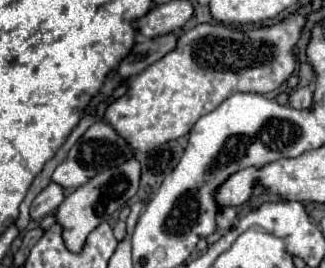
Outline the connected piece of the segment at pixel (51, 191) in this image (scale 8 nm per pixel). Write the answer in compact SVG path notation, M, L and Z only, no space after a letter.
M50 183L40 195L36 195L36 199L32 201L32 207L30 207L30 217L36 221L36 219L42 219L44 215L52 213L54 209L58 209L58 205L64 201L64 189L60 185L54 185Z

